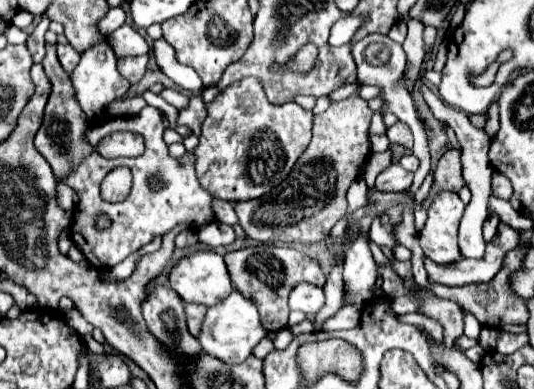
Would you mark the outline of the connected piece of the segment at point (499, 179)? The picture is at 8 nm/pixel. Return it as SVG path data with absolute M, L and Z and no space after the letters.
M493 175L493 187L491 187L491 191L493 191L495 197L509 199L511 197L511 183L503 175Z

